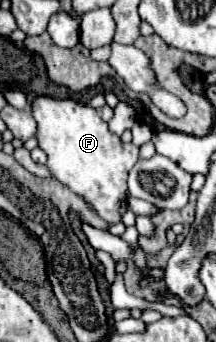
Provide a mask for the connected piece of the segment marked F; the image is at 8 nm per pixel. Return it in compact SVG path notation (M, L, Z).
M37 96L31 112L39 122L37 140L49 158L49 172L71 192L81 196L103 220L109 224L121 222L121 216L127 212L127 206L123 206L127 204L127 176L139 160L139 148L135 144L125 146L119 136L111 134L107 122L103 122L99 112L91 106Z

